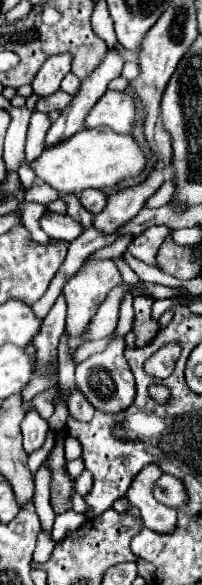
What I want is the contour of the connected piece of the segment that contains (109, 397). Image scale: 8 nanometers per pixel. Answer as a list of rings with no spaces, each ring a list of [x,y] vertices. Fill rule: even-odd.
[[[112,334],[104,352],[96,352],[88,360],[84,360],[80,366],[76,366],[76,386],[80,390],[84,390],[86,398],[92,402],[94,408],[100,408],[104,412],[116,412],[116,410],[124,410],[132,404],[134,376],[124,358],[124,350],[126,350],[124,338],[118,334]]]

